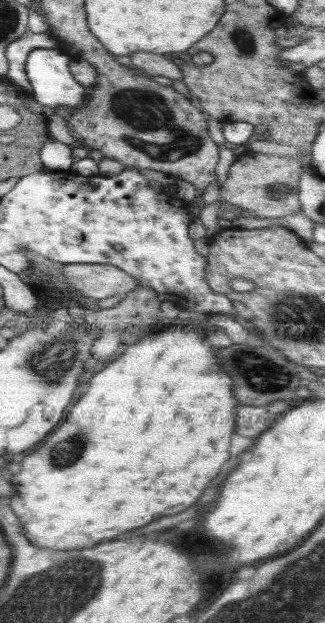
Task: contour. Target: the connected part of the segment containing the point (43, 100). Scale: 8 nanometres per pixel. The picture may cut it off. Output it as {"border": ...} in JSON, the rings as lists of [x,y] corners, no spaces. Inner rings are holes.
{"border":[[[60,47],[54,49],[38,48],[30,51],[26,58],[26,77],[30,81],[34,98],[38,103],[52,107],[52,109],[56,107],[74,109],[74,107],[77,108],[78,105],[84,103],[88,88],[78,83],[72,76],[72,72],[68,68],[71,60],[70,56]]]}

